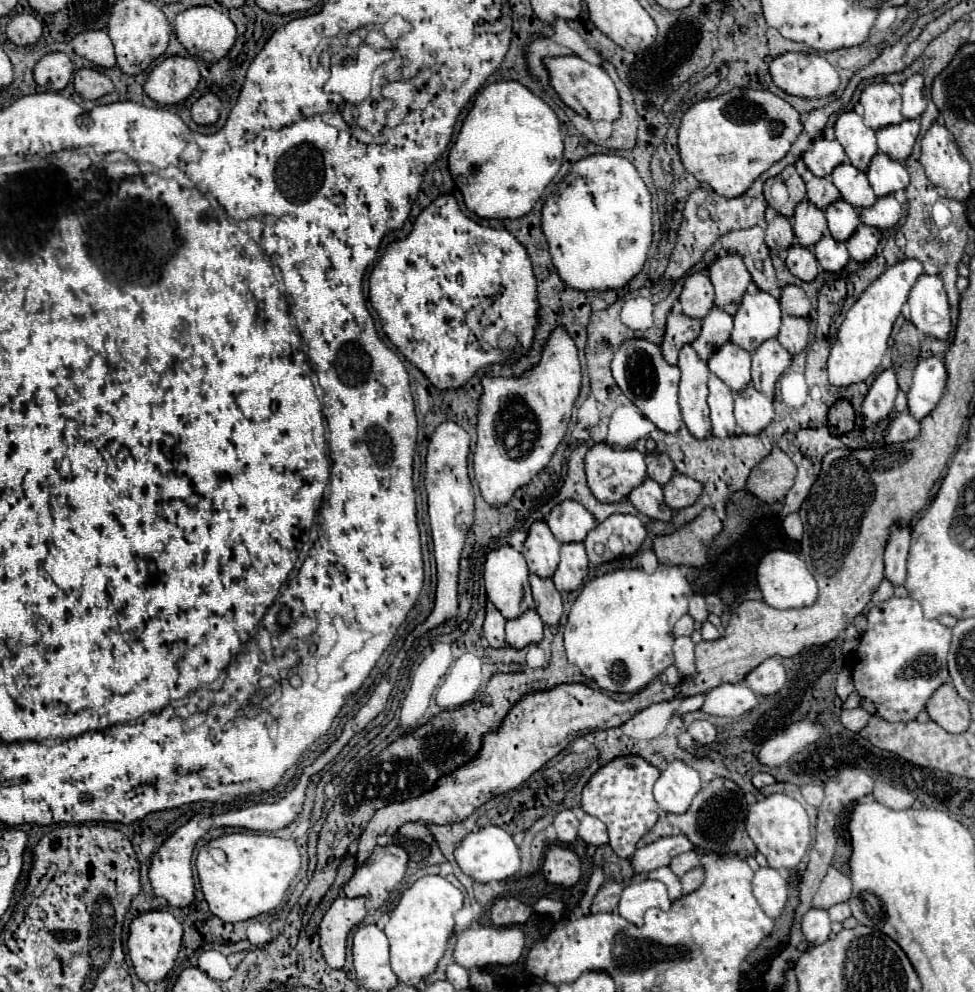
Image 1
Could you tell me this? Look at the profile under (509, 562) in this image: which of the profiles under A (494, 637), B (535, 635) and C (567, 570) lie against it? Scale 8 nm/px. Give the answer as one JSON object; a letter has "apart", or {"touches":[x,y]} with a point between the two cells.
{"A":{"touches":[498,611]},"B":{"touches":[521,614]},"C":"apart"}

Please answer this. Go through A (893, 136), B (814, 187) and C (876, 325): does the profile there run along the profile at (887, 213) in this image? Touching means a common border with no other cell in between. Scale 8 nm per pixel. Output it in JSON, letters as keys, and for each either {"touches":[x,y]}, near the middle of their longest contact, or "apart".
{"A":"apart","B":"apart","C":"apart"}

